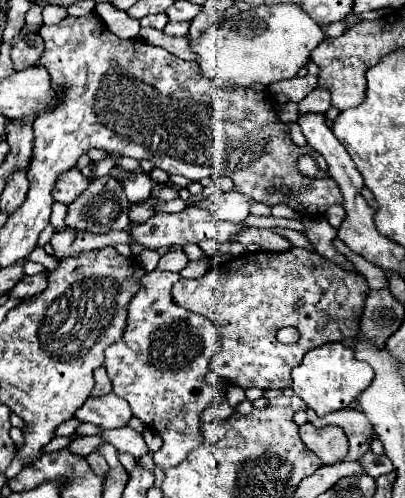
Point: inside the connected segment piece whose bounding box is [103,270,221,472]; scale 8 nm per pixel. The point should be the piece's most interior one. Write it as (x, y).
(160, 366)

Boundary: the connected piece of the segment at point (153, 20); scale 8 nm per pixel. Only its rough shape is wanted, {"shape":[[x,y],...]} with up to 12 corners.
{"shape":[[167,14],[147,15],[141,27],[163,30],[169,22]]}

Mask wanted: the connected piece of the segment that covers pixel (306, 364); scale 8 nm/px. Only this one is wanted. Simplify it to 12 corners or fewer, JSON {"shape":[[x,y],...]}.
{"shape":[[323,344],[291,390],[317,416],[351,406],[375,372],[349,346]]}

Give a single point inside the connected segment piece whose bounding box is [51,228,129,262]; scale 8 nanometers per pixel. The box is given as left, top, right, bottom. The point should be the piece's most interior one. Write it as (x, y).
(69, 243)

